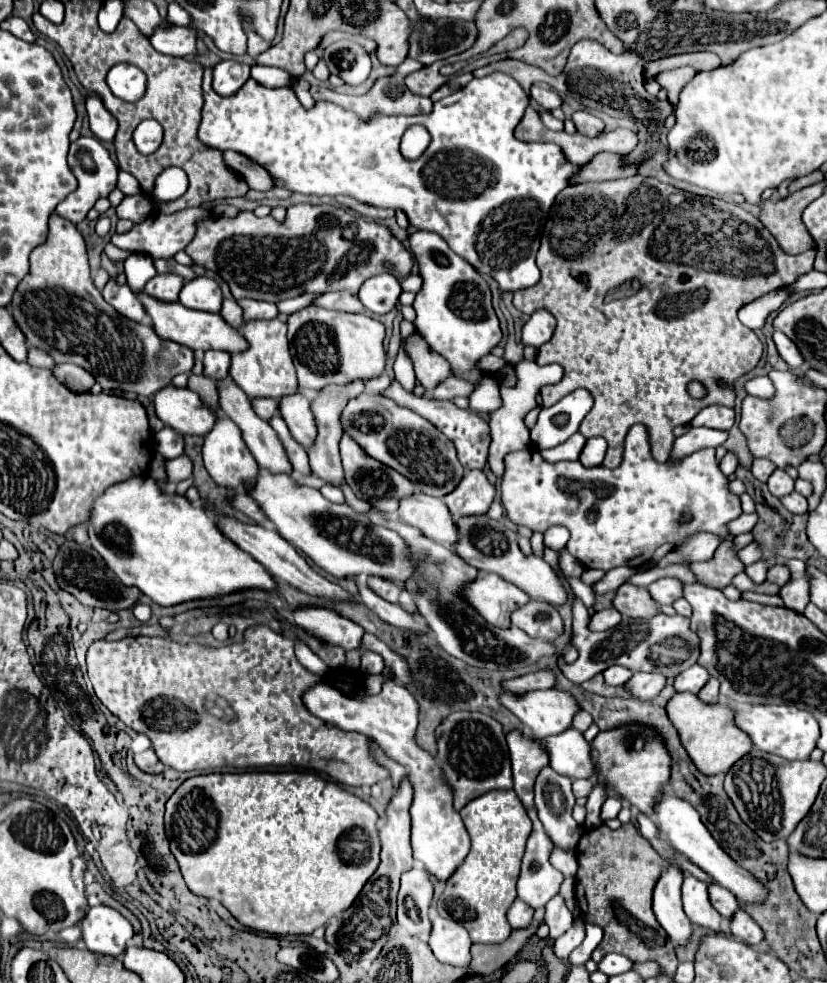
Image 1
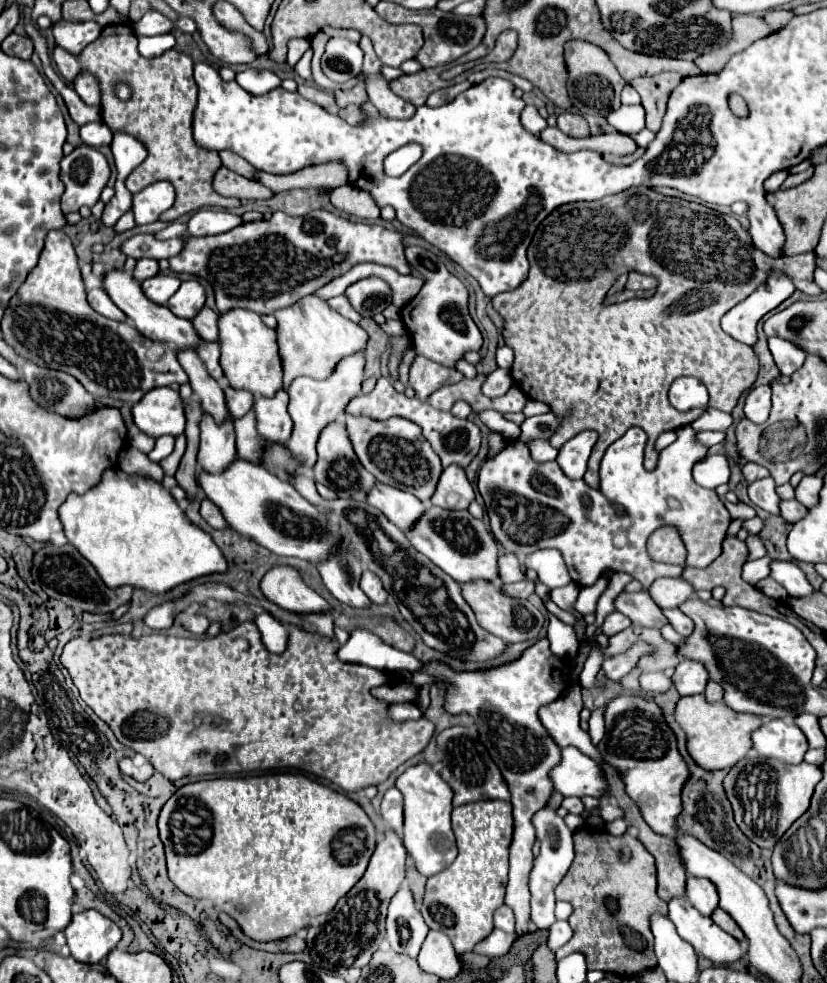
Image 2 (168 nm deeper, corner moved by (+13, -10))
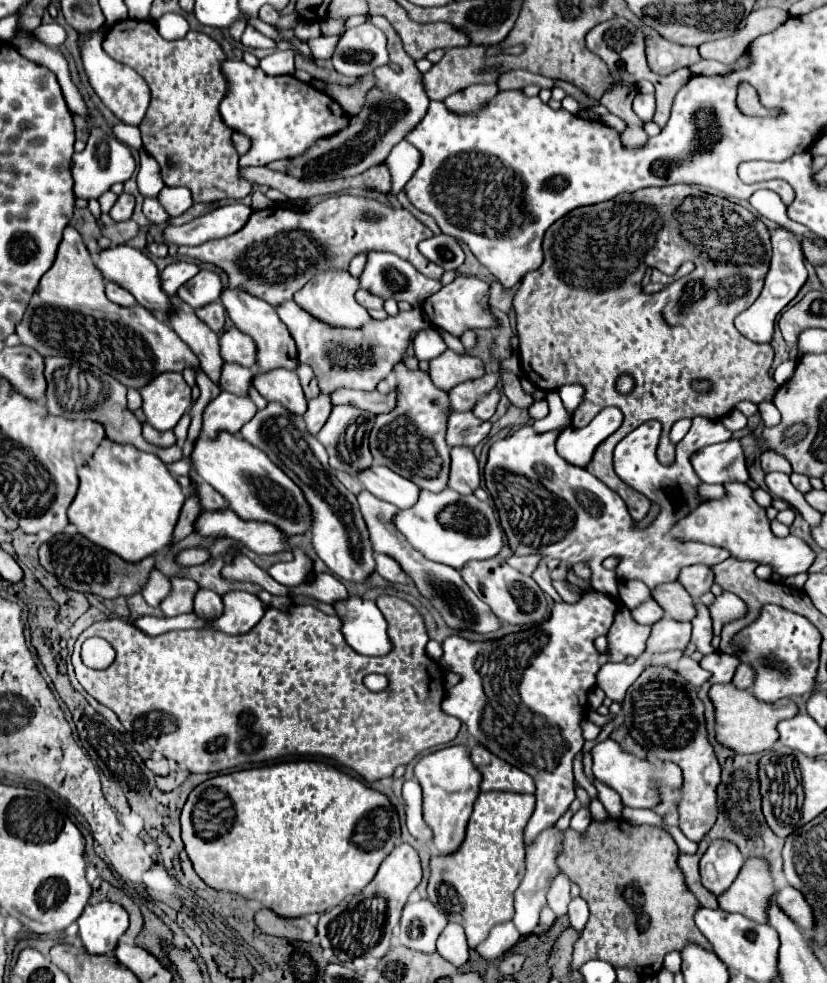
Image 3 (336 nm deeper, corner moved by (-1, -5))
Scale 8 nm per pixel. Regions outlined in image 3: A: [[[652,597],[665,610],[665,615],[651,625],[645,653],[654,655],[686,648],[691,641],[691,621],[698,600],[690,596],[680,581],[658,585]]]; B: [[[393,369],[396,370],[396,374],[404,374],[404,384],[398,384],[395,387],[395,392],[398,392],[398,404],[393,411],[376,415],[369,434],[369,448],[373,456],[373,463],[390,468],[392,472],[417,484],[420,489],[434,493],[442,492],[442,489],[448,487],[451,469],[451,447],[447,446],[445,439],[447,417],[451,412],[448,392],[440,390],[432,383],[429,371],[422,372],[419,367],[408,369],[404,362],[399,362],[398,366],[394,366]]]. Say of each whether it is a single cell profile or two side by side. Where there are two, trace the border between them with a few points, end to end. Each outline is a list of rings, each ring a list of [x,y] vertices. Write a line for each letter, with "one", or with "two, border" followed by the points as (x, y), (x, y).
A: two, border (665, 615), (674, 619), (690, 621)
B: one

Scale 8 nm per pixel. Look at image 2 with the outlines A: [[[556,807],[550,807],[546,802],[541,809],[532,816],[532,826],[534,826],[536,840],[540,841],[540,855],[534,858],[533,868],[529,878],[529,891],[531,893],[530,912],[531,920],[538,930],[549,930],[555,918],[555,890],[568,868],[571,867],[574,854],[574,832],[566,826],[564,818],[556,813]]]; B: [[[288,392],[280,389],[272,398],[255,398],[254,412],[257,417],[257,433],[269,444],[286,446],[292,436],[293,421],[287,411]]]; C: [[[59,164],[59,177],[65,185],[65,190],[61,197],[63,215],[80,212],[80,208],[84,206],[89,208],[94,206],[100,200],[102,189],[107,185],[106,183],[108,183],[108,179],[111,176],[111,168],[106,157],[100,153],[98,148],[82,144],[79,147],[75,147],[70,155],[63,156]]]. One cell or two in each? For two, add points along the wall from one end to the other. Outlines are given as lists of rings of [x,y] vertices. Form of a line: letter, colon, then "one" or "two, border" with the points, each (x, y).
A: one
B: one
C: one

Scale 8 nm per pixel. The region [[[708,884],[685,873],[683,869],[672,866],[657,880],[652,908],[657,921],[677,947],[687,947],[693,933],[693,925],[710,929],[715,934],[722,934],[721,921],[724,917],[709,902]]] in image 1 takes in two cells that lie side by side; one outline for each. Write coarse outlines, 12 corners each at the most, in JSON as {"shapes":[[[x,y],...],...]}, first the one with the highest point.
{"shapes":[[[672,866],[657,880],[652,908],[677,947],[693,925],[683,912],[685,872]],[[685,873],[683,912],[692,925],[722,934],[724,917],[708,884]]]}

